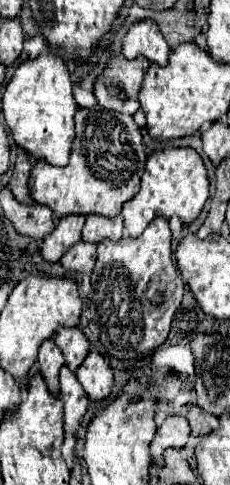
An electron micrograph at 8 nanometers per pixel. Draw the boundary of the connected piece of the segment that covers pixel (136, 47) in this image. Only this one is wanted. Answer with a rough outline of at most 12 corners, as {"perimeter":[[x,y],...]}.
{"perimeter":[[139,20],[123,36],[125,58],[163,66],[169,46],[155,22]]}

